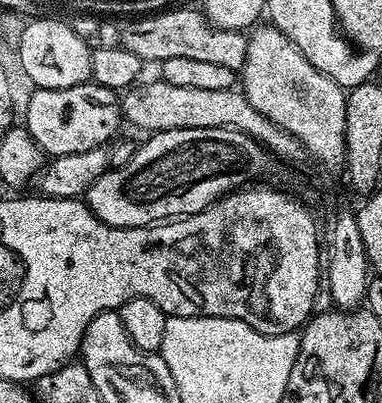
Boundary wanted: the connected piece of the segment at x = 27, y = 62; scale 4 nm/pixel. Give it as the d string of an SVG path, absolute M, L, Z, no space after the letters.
M31 18L22 28L16 44L18 63L22 71L34 82L35 88L68 89L90 79L90 52L92 48L76 37L69 22L54 25L49 18Z

